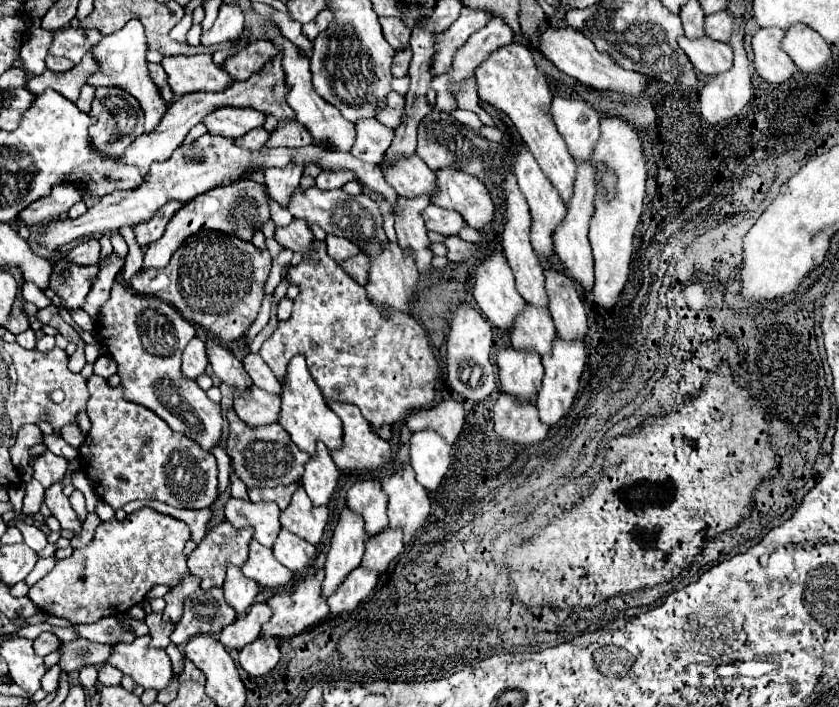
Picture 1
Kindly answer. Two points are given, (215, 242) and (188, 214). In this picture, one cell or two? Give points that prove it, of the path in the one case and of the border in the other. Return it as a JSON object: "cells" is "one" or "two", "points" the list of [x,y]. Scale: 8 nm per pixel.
{"cells":"two","points":[[142,268],[166,267],[173,253],[187,237],[207,229],[235,234],[245,241],[251,241]]}

